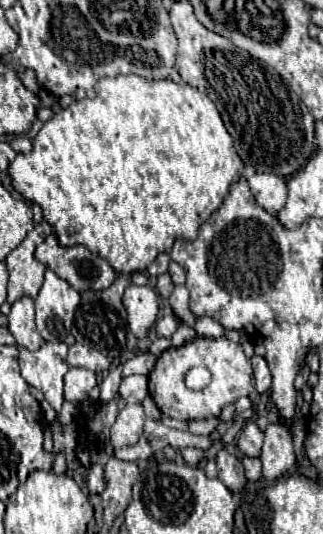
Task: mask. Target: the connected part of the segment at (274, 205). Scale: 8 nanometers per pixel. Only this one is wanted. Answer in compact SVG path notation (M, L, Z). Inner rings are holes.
M254 174L250 180L250 192L256 202L268 212L276 214L286 204L286 180L276 174Z

